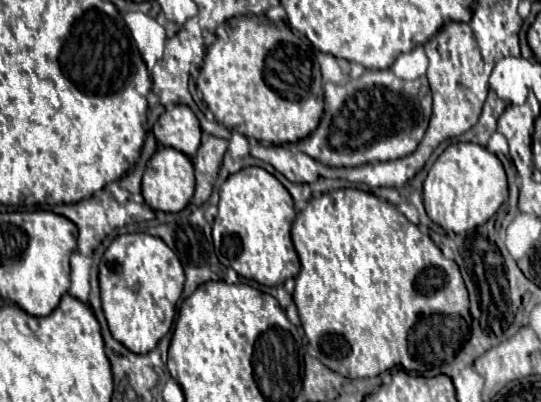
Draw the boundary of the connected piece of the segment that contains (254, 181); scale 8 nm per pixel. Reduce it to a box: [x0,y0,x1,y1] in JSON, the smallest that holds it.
[212,167,300,285]

